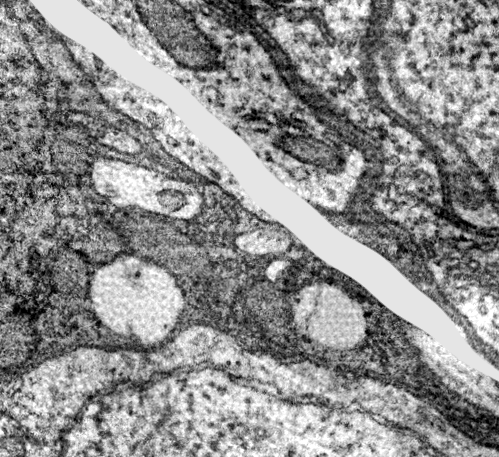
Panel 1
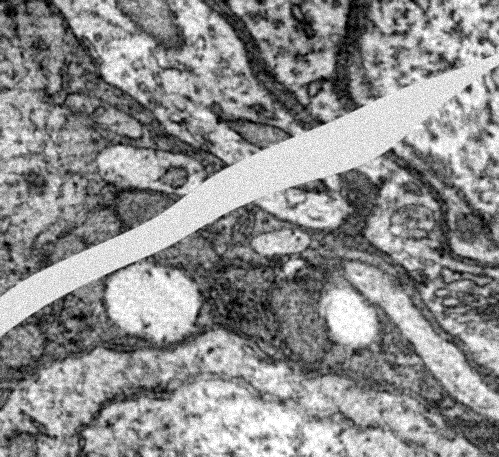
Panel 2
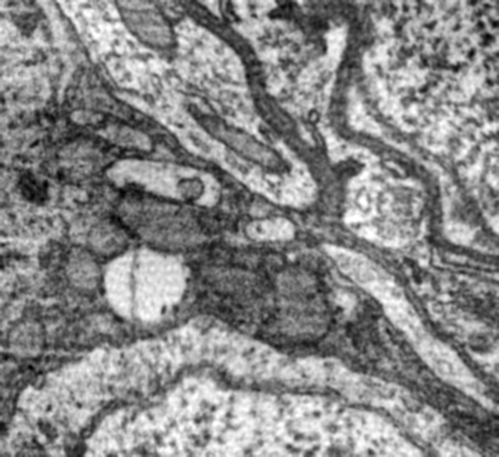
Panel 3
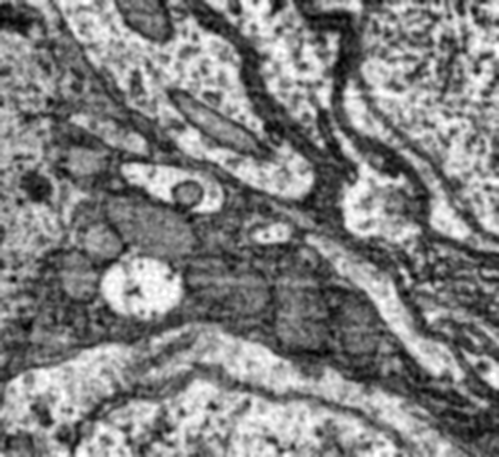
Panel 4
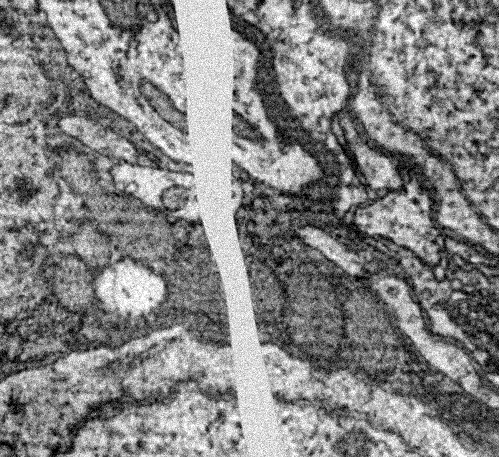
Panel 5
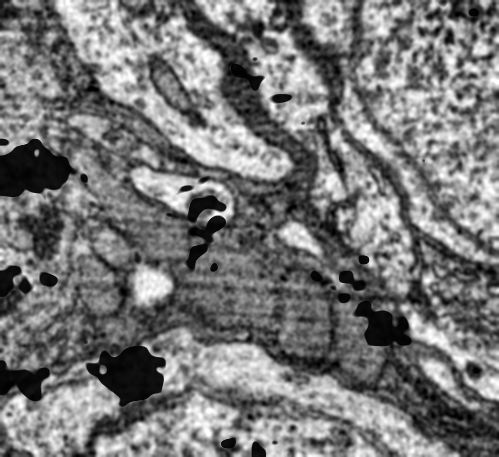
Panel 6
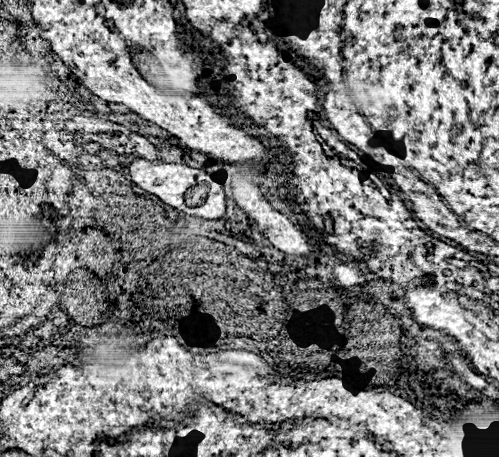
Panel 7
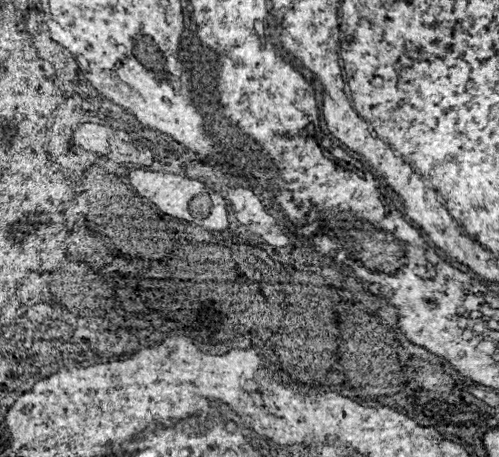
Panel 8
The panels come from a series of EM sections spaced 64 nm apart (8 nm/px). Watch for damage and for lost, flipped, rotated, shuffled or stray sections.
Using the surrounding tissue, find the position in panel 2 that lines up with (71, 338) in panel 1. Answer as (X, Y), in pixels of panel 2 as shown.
(86, 339)

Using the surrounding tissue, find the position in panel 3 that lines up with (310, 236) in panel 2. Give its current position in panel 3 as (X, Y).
(297, 224)

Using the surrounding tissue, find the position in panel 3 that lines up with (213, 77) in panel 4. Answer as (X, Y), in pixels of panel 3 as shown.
(210, 79)

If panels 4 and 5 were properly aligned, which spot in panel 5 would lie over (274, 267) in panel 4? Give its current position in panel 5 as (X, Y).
(282, 266)

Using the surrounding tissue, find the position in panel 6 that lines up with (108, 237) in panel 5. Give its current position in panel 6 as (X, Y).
(128, 235)

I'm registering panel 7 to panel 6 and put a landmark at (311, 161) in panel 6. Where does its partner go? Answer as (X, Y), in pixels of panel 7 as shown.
(303, 156)

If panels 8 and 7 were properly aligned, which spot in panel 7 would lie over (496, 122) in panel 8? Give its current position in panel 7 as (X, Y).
(498, 131)

